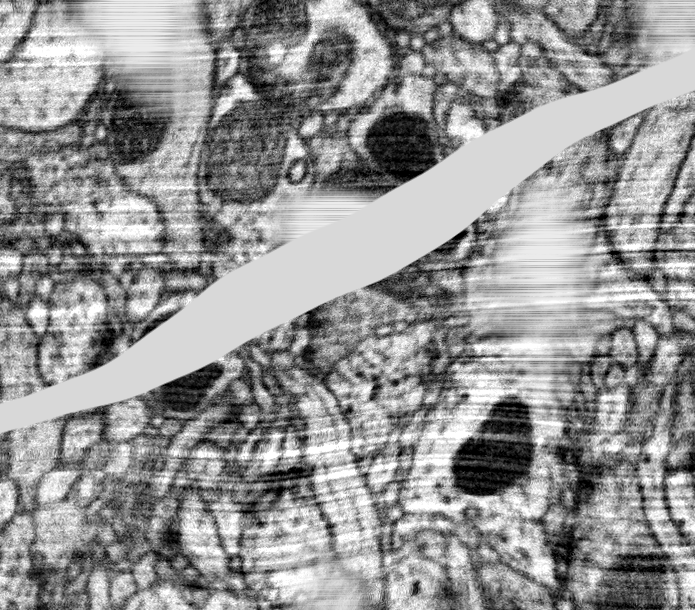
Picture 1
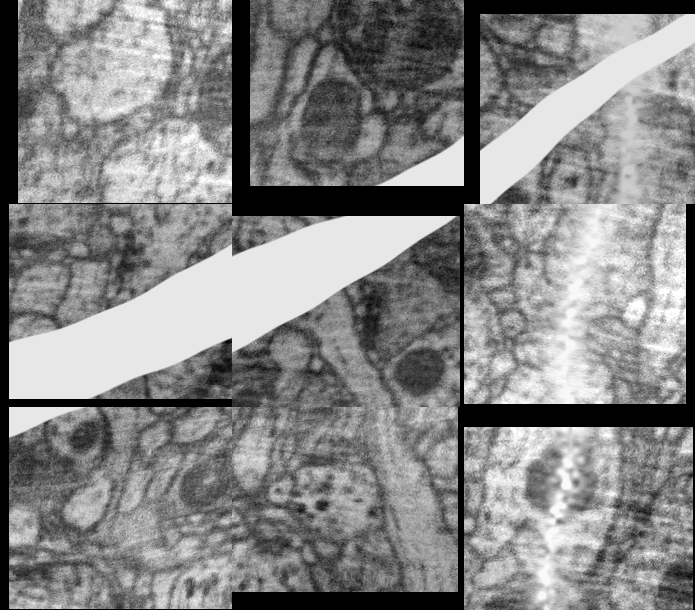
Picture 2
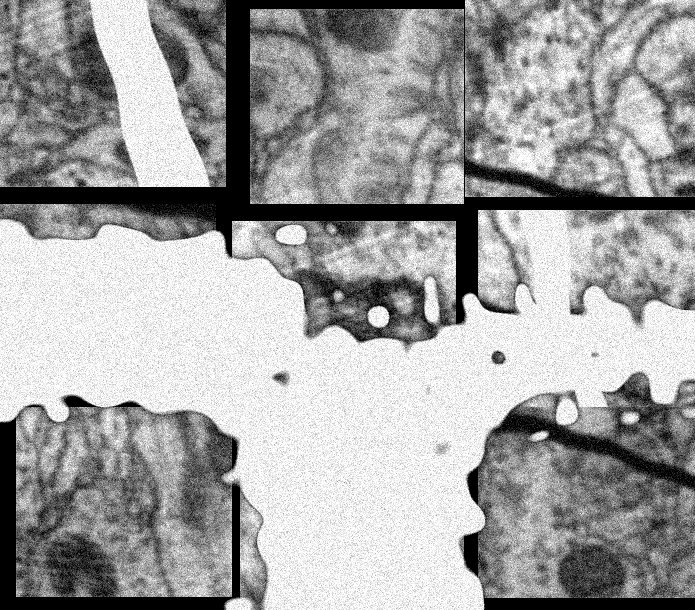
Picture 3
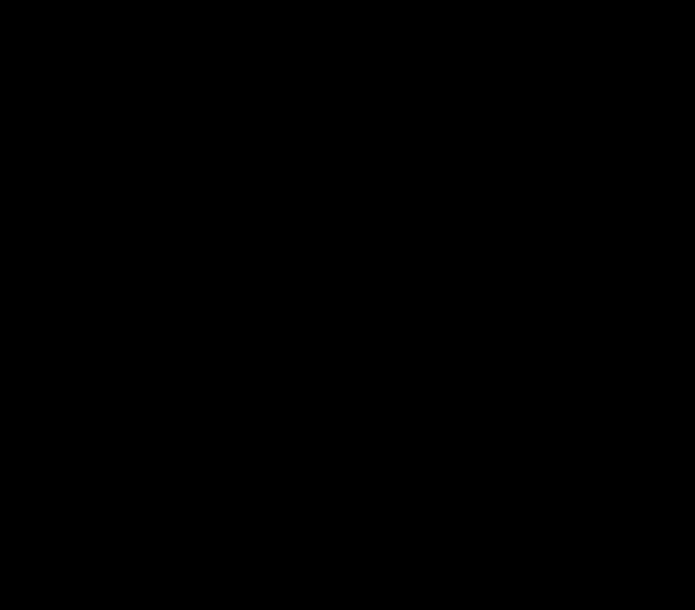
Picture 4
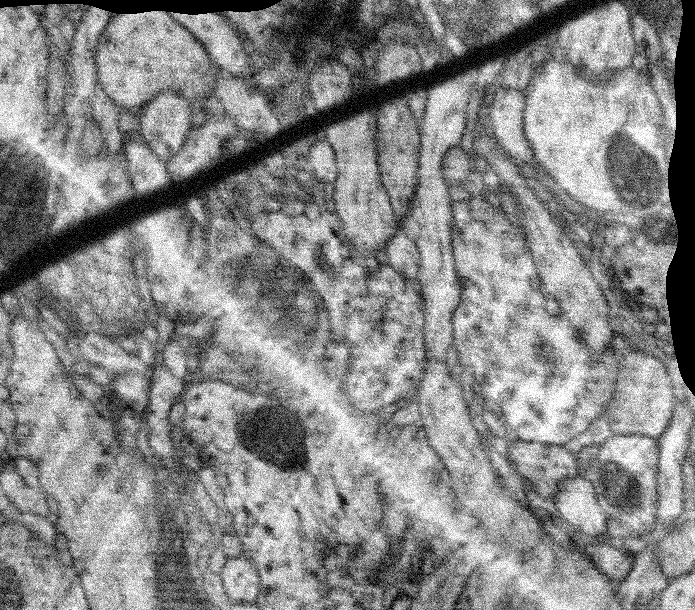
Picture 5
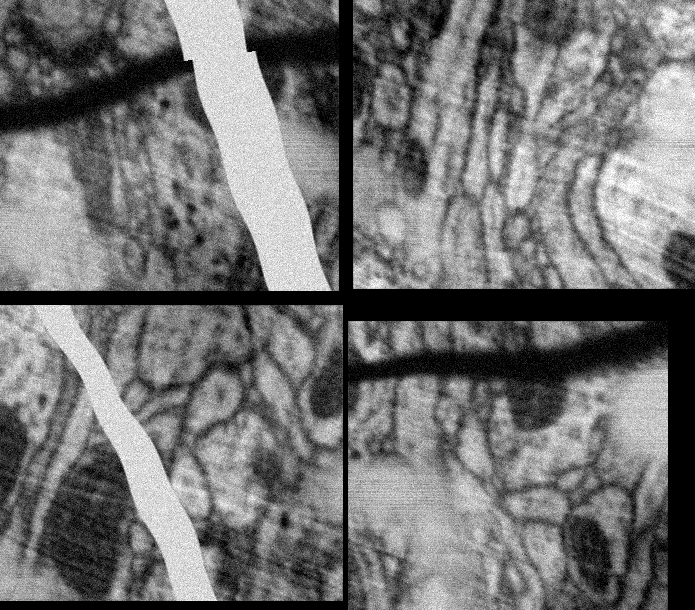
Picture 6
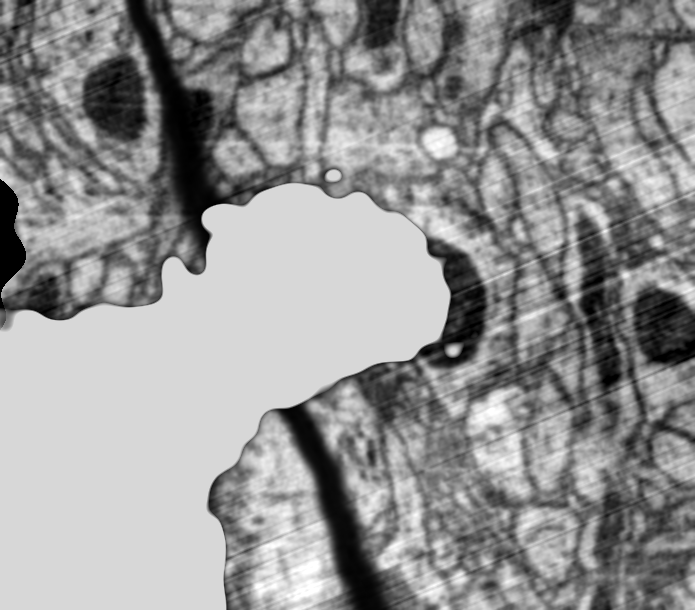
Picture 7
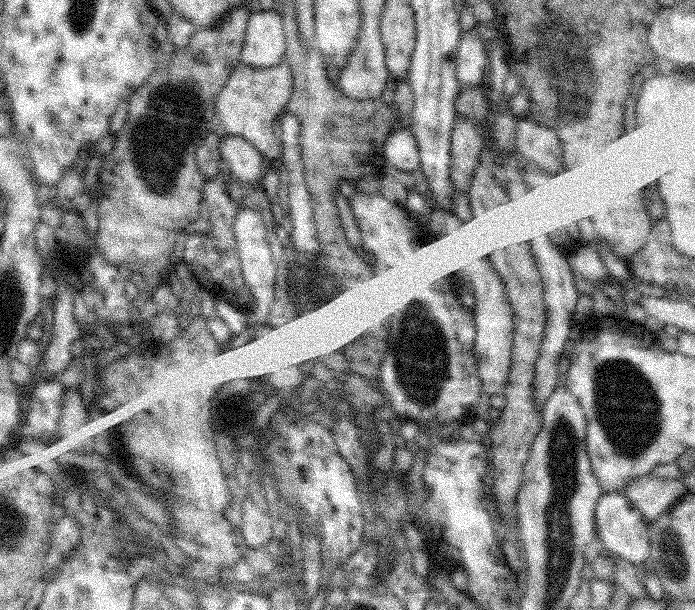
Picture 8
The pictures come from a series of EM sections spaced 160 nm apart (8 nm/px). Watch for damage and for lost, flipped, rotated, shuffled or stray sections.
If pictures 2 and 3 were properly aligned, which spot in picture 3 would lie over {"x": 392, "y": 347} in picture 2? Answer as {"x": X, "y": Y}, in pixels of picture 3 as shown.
{"x": 624, "y": 543}

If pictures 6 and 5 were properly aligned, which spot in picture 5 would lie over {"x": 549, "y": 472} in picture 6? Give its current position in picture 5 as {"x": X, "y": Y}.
{"x": 568, "y": 430}

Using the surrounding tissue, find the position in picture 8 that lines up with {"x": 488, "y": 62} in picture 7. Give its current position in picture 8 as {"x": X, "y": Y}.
{"x": 457, "y": 58}

